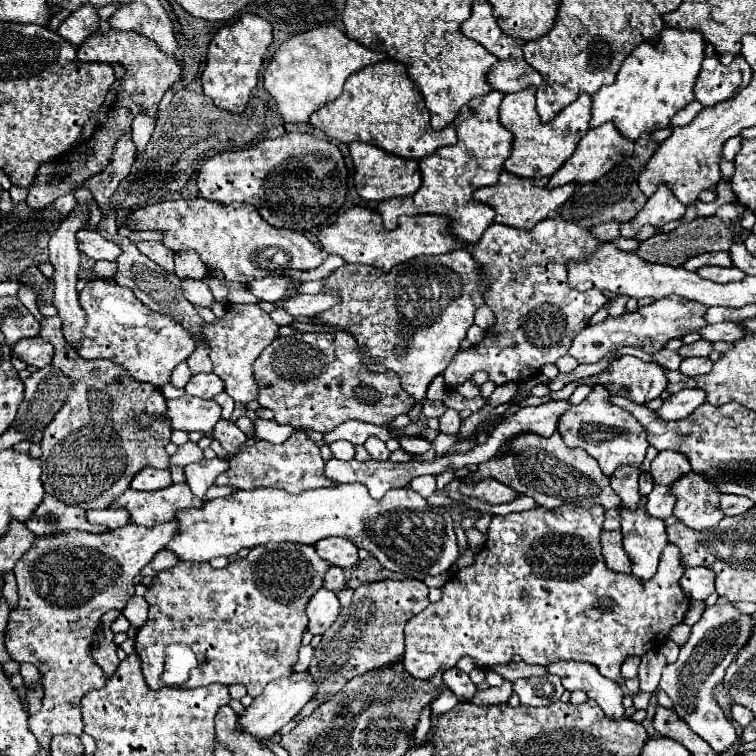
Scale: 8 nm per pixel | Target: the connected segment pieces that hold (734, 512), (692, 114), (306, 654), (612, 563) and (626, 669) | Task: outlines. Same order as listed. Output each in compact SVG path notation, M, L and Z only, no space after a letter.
M722 494L722 502L720 502L720 506L722 506L722 512L724 512L726 516L738 516L738 514L748 512L748 510L754 506L754 502L752 502L750 498L746 498L746 496Z
M696 100L690 102L688 106L684 106L684 108L670 120L670 124L672 124L672 126L686 126L686 124L690 124L690 122L696 118L696 114L698 114L702 108L704 108L704 106L698 104Z
M302 646L300 652L298 652L298 666L294 666L294 672L308 670L308 666L312 662L312 656L314 656L314 648L312 646Z
M620 530L602 532L602 554L604 554L606 566L610 570L614 570L614 572L630 572L632 570L632 562L630 562L628 552L624 550Z
M638 656L626 658L626 662L622 664L622 678L634 678L634 676L638 676L638 664L640 664Z

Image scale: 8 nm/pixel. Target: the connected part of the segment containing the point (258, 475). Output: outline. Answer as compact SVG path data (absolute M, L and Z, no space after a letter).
M296 430L284 444L270 444L259 440L230 460L230 468L218 476L220 486L236 486L242 490L254 488L278 488L290 494L300 494L304 490L320 486L336 486L336 482L324 478L324 460L320 448L306 436L304 430Z

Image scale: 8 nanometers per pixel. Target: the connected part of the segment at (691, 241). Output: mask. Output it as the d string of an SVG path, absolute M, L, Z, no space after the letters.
M716 216L708 218L696 218L690 224L678 226L676 230L662 234L658 232L656 236L640 242L636 254L646 260L646 262L658 262L658 264L668 264L668 266L682 266L688 258L704 254L704 252L718 252L718 250L728 250L732 246L732 230L724 222L720 222Z

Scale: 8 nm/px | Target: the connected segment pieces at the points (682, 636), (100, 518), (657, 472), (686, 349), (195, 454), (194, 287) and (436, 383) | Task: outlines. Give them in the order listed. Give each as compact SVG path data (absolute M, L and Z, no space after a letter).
M684 622L674 626L669 634L669 639L673 640L678 646L684 645L691 634L691 627Z
M106 508L106 510L88 510L88 520L92 524L104 524L108 528L120 528L124 524L130 524L130 514L124 508Z
M676 450L658 452L658 456L652 460L652 466L650 466L650 474L654 482L666 484L666 486L672 486L672 482L686 472L690 472L690 462L686 454Z
M698 340L694 344L688 344L688 346L682 346L678 350L678 354L682 358L690 358L690 356L708 356L712 352L712 346L708 340Z
M186 442L178 448L178 452L170 458L170 466L188 466L192 462L200 462L204 458L204 452L194 442Z
M182 278L180 286L182 286L182 294L188 298L188 302L192 302L196 306L208 308L214 302L214 296L212 296L212 292L210 292L210 288L208 288L208 284L204 280Z
M438 374L438 376L436 376L436 378L430 382L430 386L428 386L428 392L426 392L426 398L428 398L428 400L440 400L444 392L446 392L444 376L442 376L442 374Z

